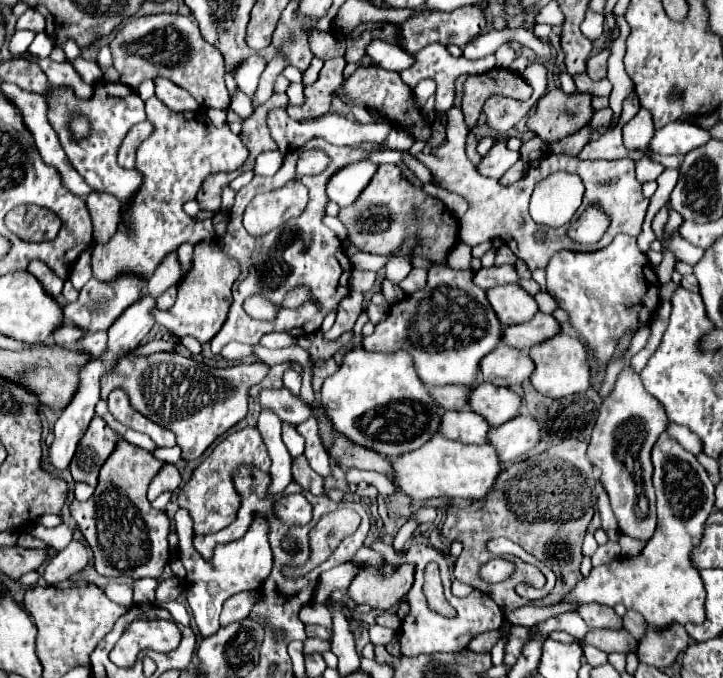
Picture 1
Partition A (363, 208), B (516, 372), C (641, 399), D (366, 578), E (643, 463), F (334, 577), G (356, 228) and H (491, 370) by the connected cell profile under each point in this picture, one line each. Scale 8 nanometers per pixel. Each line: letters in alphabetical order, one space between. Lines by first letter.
A G
B H
C E
D
F

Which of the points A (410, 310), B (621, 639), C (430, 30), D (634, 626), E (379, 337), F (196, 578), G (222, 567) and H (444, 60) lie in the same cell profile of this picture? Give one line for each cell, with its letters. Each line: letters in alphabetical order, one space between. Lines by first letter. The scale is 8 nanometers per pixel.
A E
B
C
D
F G
H

